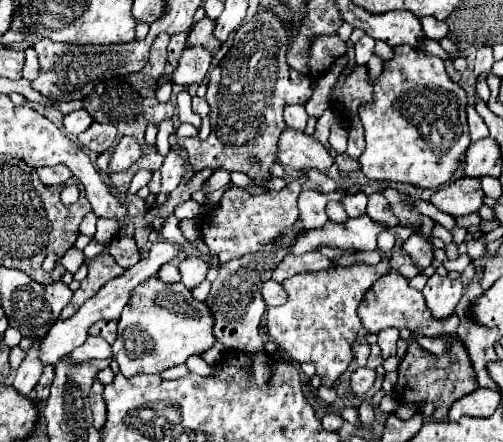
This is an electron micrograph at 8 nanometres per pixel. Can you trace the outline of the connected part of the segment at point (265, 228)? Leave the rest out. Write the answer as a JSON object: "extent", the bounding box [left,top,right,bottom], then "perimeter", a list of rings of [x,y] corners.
{"extent":[202,181,302,263],"perimeter":[[[298,181],[288,183],[282,191],[268,191],[264,195],[250,195],[240,187],[232,187],[220,199],[220,209],[216,215],[202,219],[202,239],[212,253],[220,257],[220,263],[238,259],[248,253],[260,251],[264,245],[274,243],[282,237],[286,227],[292,227],[298,221],[298,193],[302,191]]]}

